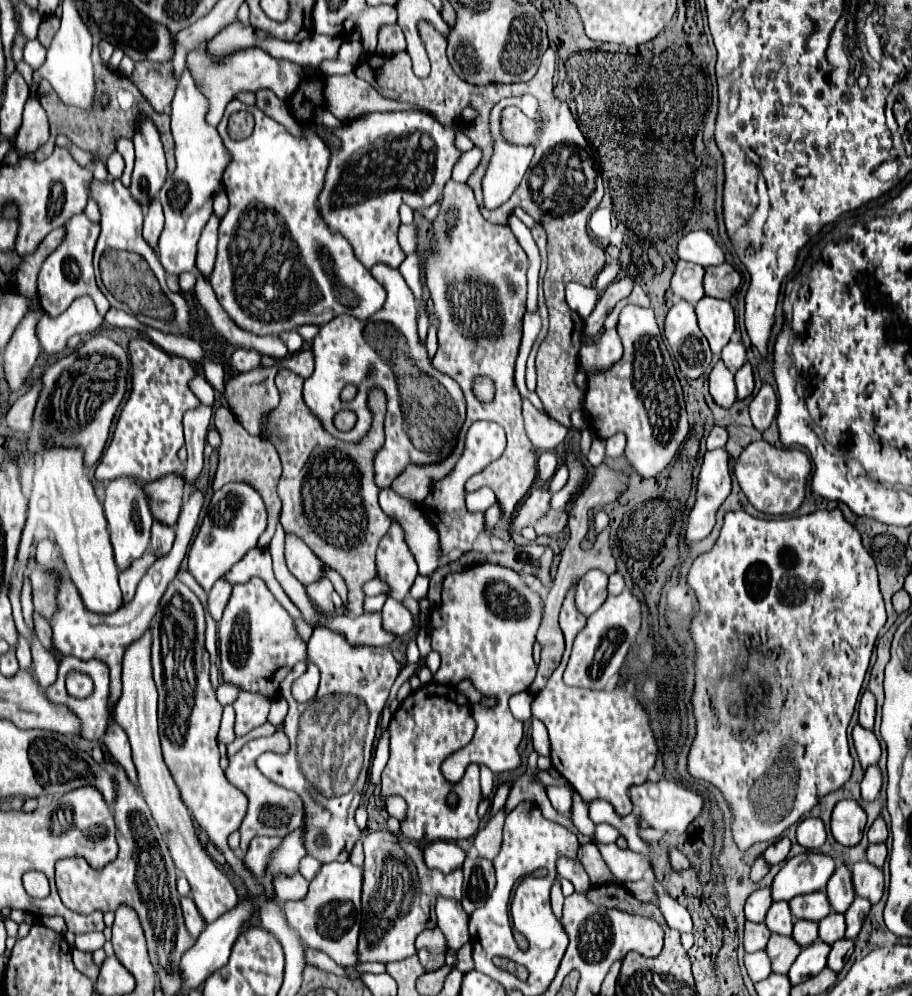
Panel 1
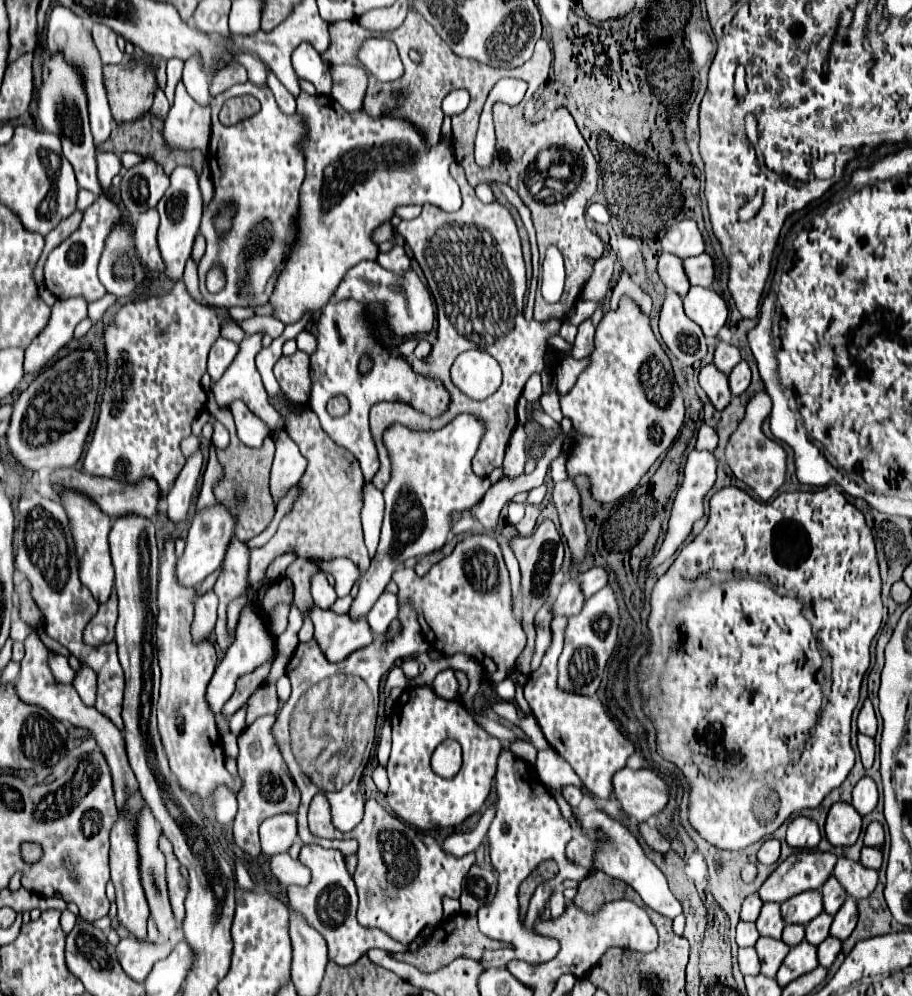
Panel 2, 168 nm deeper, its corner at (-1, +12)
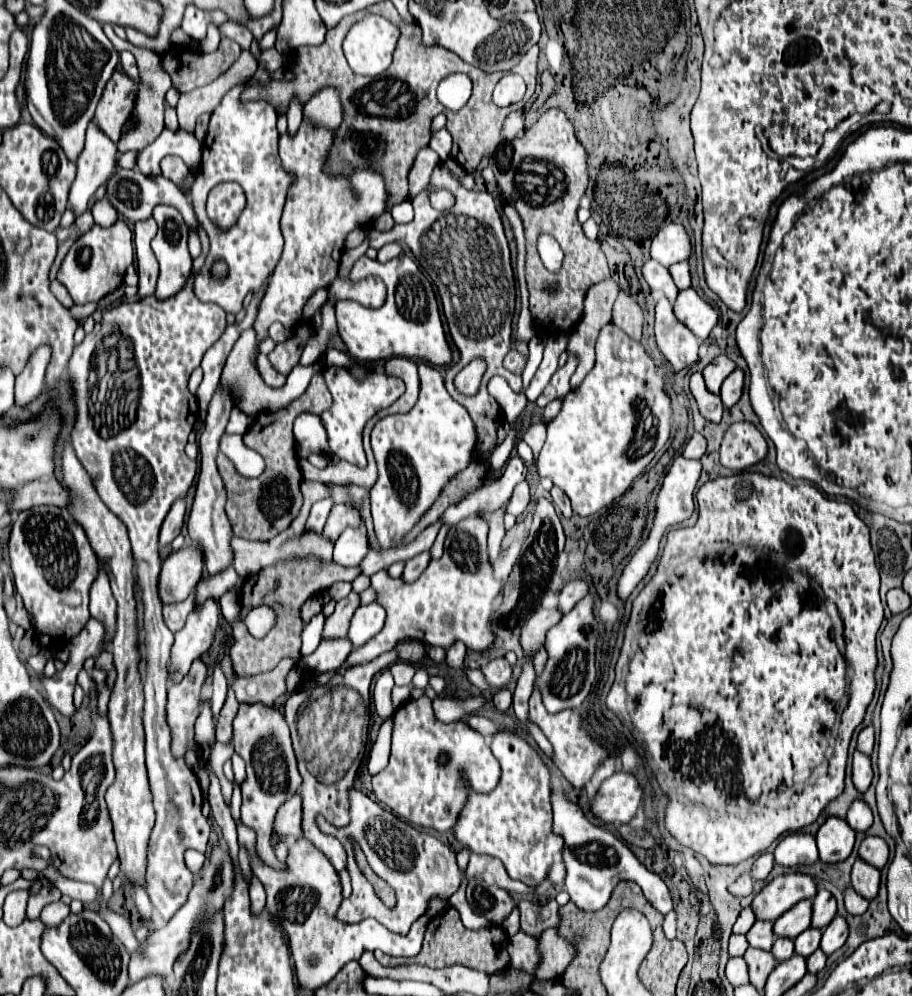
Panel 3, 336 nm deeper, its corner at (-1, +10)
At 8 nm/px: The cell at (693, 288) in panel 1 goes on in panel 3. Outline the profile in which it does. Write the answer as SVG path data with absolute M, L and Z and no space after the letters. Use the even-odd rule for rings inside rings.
M649 260L643 266L643 274L645 274L645 280L651 286L651 290L661 290L671 302L677 298L679 290L669 274L669 268L661 266L657 260Z

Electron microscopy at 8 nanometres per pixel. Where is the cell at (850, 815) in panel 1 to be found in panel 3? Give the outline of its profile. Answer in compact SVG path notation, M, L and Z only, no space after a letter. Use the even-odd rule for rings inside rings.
M831 816L817 832L819 858L823 862L845 860L855 844L855 830L849 830L849 824L843 818Z

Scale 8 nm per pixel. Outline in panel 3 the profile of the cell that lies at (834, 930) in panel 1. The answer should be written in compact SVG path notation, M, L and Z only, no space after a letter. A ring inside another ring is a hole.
M807 928L803 934L795 938L795 952L801 956L811 956L819 948L821 940L821 930L819 928Z

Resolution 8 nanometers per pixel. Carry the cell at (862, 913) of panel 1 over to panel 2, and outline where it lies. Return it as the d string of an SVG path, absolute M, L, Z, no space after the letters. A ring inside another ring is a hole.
M847 898L843 908L833 916L833 924L829 928L829 936L845 942L857 924L857 900Z

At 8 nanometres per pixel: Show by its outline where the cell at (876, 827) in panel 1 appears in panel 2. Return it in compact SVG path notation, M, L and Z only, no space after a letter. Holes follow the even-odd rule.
M871 822L865 832L865 846L883 848L883 826L879 822Z

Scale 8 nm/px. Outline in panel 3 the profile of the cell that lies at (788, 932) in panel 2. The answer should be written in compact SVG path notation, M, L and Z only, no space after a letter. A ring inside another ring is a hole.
M777 938L771 952L779 962L783 962L783 960L787 960L787 958L791 958L795 954L795 944L793 944L791 938Z

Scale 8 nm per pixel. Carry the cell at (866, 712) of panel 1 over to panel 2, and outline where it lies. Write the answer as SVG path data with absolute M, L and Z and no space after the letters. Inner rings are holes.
M865 700L863 708L861 708L861 714L857 718L857 726L859 726L859 732L865 734L865 736L875 736L877 732L877 718L875 718L875 712L873 712L873 706L871 706L871 700Z

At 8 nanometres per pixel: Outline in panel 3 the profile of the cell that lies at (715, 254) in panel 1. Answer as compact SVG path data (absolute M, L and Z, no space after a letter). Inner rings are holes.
M665 224L651 242L651 258L663 266L689 260L691 250L691 236L683 224Z

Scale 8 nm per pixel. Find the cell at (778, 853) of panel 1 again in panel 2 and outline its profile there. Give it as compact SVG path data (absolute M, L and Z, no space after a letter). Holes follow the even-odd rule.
M769 838L763 842L763 846L757 852L757 860L765 866L771 866L779 860L779 850L781 850L781 842L775 838Z

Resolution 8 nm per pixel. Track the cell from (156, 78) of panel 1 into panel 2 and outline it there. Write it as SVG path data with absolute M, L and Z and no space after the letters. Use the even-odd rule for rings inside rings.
M123 60L115 66L105 64L103 66L103 80L105 80L105 90L107 90L107 100L109 100L109 108L113 114L113 120L117 124L123 122L135 122L139 120L153 104L153 92L157 88L157 80L153 76L153 72L137 60Z

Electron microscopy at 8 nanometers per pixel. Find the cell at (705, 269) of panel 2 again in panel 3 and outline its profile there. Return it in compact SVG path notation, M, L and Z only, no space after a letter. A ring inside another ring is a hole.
M679 262L679 264L673 264L669 268L675 284L679 290L685 290L691 286L691 272L689 272L689 262Z

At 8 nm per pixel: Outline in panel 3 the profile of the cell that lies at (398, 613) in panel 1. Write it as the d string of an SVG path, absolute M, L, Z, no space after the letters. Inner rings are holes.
M377 602L361 606L361 610L355 612L351 628L349 628L349 640L355 648L369 642L373 636L381 632L385 624L385 608L381 608Z

